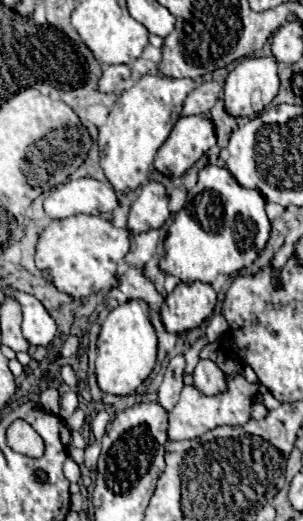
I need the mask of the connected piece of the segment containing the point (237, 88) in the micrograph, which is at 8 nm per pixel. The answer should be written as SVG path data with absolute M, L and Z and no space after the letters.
M272 56L242 60L228 74L228 78L224 82L224 110L234 118L240 118L240 116L254 118L254 116L258 116L274 100L274 96L278 94L280 80L278 80L276 70L278 70L278 64L276 64L276 60Z

